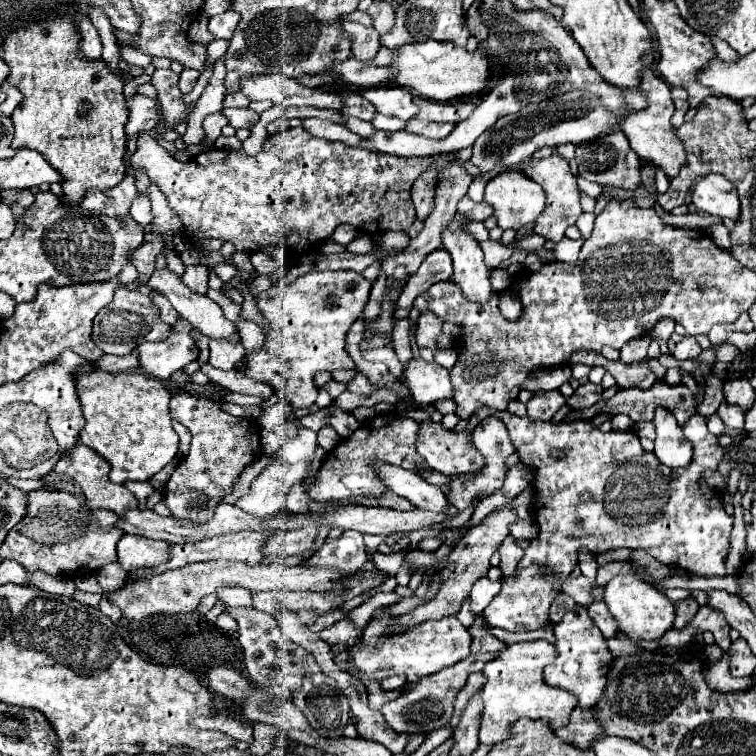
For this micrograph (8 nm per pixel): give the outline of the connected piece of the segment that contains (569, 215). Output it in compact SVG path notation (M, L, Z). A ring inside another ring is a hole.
M551 154L549 158L543 158L541 162L537 162L535 166L529 166L527 176L531 180L535 180L547 194L547 206L545 210L539 214L537 222L535 222L535 232L545 236L547 240L555 240L559 242L565 236L565 228L575 224L577 218L581 216L581 204L579 204L579 188L577 188L577 178L571 174L569 164L559 156L559 154Z

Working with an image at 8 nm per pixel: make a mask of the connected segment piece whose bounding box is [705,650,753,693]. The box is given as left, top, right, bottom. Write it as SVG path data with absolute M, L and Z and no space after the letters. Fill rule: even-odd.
M729 650L724 652L719 662L709 665L705 672L705 680L709 687L721 693L745 691L753 680L751 677L733 678L729 668Z

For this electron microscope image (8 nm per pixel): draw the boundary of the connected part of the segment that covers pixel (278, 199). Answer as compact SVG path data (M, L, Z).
M297 126L269 136L263 144L263 150L255 156L211 148L187 162L177 162L165 148L157 144L157 140L153 140L149 134L143 134L137 140L137 152L131 156L131 166L135 170L145 170L147 176L161 188L161 192L167 196L169 208L175 210L183 222L183 234L191 242L219 238L245 252L273 254L277 248L283 248L285 254L297 256L307 254L309 246L327 240L339 224L351 224L361 232L407 230L415 222L415 210L411 202L411 188L415 180L421 178L429 168L435 168L435 184L439 184L445 166L455 158L455 152L429 158L375 154L361 148L349 148L343 142L319 140L305 128Z

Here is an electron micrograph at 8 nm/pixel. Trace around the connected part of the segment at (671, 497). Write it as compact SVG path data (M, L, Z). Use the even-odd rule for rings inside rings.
M491 410L491 414L497 414L497 418L501 418L509 430L509 438L515 446L515 452L519 452L519 462L521 464L527 464L531 470L533 470L533 490L535 490L535 496L533 496L533 502L531 502L531 514L535 518L535 522L539 524L539 536L535 540L531 540L529 548L525 550L525 556L523 560L519 562L517 566L517 574L515 578L505 578L503 580L503 588L501 592L491 600L491 604L483 610L483 618L495 626L495 628L503 628L503 630L509 630L509 632L523 632L523 630L537 630L537 628L543 628L549 620L549 606L553 602L553 598L561 592L561 586L559 584L553 584L553 582L545 582L545 578L541 576L545 570L551 570L553 574L557 574L559 578L567 578L573 568L577 566L577 556L581 550L589 550L591 554L601 554L601 552L609 552L609 550L617 550L617 548L629 548L629 550L637 550L637 548L643 548L647 550L655 560L659 560L661 564L667 564L667 566L675 566L675 568L683 568L687 572L693 572L693 574L703 574L703 576L725 576L725 558L727 558L727 552L729 552L729 534L731 534L731 528L733 528L733 516L729 516L725 510L723 510L723 504L717 496L717 492L713 488L707 486L705 482L705 476L703 476L703 470L711 468L711 470L717 470L717 464L721 462L723 458L723 448L719 446L717 442L717 436L713 436L709 430L707 430L707 420L705 416L699 416L695 414L685 426L683 426L683 432L685 432L685 438L691 438L693 440L693 448L695 448L695 454L693 454L693 462L689 468L685 470L671 470L667 466L661 466L655 458L653 458L653 452L645 452L639 444L637 438L631 438L631 434L635 432L601 432L601 430L595 430L589 422L543 422L543 420L533 420L533 418L519 418L511 412L497 412L497 410ZM553 450L561 450L563 456L561 458L555 458L551 452ZM581 492L591 492L595 496L595 502L587 502L583 504L581 508L577 508L577 496ZM577 514L581 514L583 518L583 526L585 530L573 530L575 528L575 520L577 520Z

